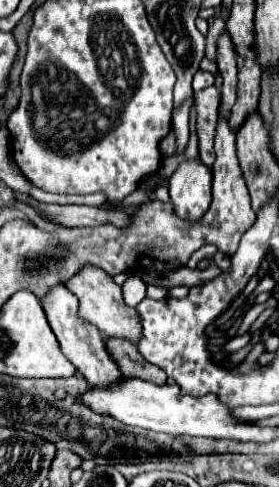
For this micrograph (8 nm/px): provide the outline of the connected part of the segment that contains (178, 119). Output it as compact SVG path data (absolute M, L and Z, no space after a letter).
M188 97L180 107L174 109L172 117L172 129L176 131L176 141L178 141L178 151L182 153L184 147L188 145L188 123L190 123L190 107L194 103L194 97Z

